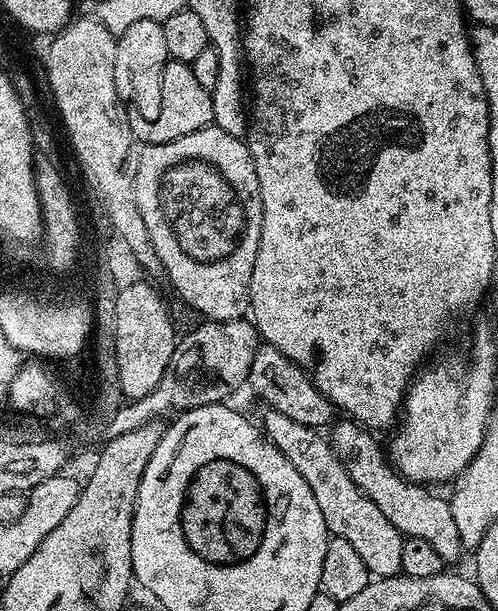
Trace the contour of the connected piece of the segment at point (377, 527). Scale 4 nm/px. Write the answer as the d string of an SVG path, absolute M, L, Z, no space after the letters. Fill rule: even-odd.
M264 408L262 412L262 432L268 441L272 441L283 452L285 459L289 459L289 463L301 471L305 483L309 483L309 491L313 491L313 499L317 499L317 508L325 519L328 534L346 539L357 550L357 555L361 555L372 578L398 577L401 572L401 547L405 538L397 531L397 527L393 527L393 523L389 523L389 519L385 519L377 503L373 503L373 499L369 499L369 495L365 495L365 491L361 491L361 487L349 479L330 440L320 430L305 427L305 423L297 423L289 419L289 415L281 415L281 411Z

